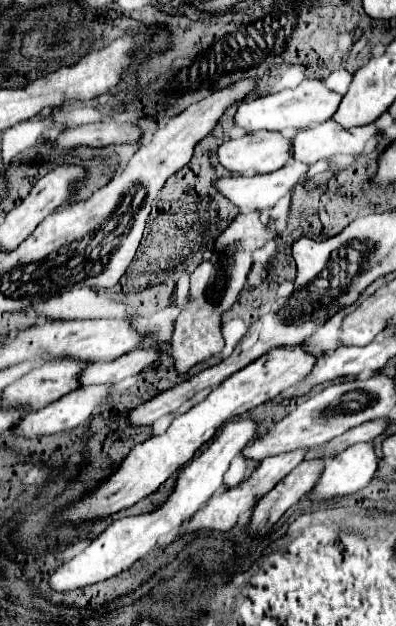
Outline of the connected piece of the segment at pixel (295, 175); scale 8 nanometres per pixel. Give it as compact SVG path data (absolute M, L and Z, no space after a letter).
M293 162L269 174L223 178L215 182L215 186L243 212L255 212L275 206L297 184L305 184L309 178L307 172L309 172L309 164Z

